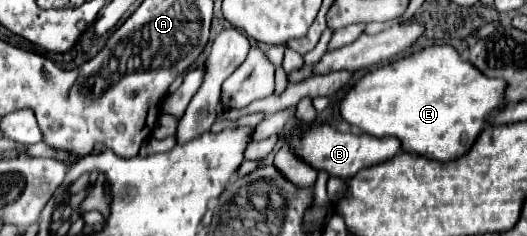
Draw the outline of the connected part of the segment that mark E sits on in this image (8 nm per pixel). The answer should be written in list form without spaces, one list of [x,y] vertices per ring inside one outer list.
[[[432,45],[414,51],[412,55],[400,57],[384,67],[368,71],[340,101],[340,115],[346,123],[358,127],[362,133],[372,137],[396,137],[400,149],[412,155],[422,155],[434,161],[448,161],[460,157],[464,149],[478,137],[486,119],[498,111],[504,103],[504,81],[482,75],[474,65],[462,61],[454,47]]]

